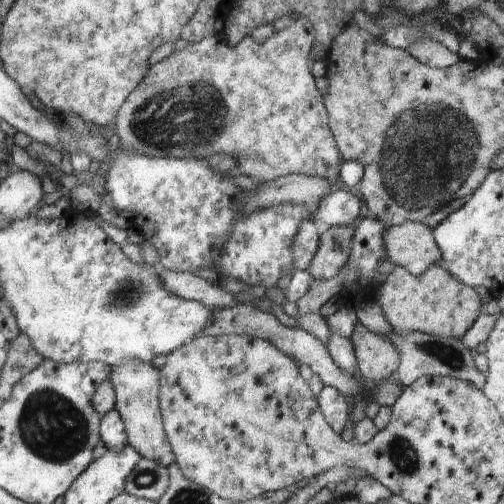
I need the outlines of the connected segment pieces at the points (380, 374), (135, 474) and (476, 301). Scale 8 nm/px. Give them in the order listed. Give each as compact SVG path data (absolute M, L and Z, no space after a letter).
M358 322L349 339L355 348L358 375L365 382L382 382L399 368L402 358L386 335L373 333Z
M142 457L127 478L125 492L156 502L169 487L169 472L155 460Z
M438 264L431 266L426 273L420 276L413 275L403 266L397 266L380 284L378 303L382 307L388 322L400 334L418 331L461 340L473 325L472 322L478 320L478 312L480 312L480 298L476 294L476 289L460 282L455 275L452 275L446 268L438 266Z

